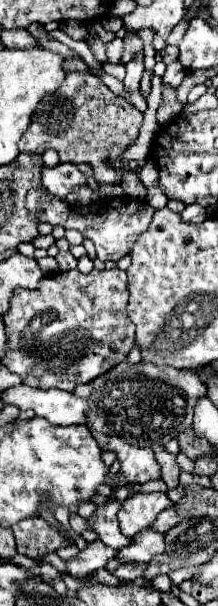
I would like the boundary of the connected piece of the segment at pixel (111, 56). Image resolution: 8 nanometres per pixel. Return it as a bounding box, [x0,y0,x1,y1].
[107,38,124,63]

